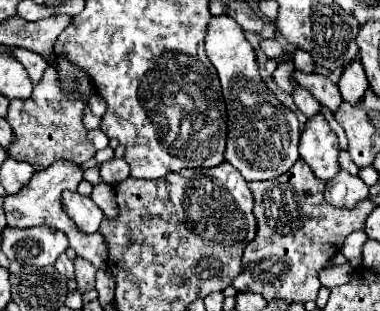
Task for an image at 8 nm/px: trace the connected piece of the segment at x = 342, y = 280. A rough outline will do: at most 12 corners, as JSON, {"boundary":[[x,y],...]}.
{"boundary":[[348,262],[322,269],[320,283],[329,289],[348,283],[354,269]]}

